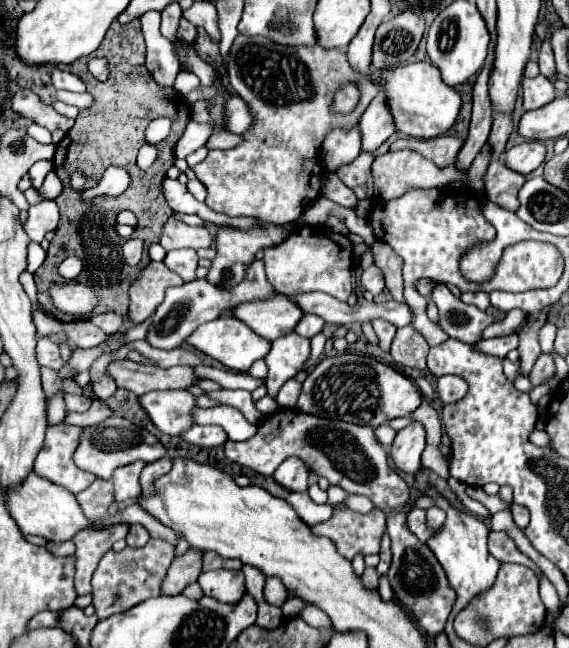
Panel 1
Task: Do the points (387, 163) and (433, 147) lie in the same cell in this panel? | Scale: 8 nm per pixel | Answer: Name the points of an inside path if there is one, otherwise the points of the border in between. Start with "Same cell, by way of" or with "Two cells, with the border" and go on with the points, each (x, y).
Two cells, with the border (390, 151), (415, 150), (417, 153), (422, 154), (424, 158), (431, 160), (438, 168), (455, 165)

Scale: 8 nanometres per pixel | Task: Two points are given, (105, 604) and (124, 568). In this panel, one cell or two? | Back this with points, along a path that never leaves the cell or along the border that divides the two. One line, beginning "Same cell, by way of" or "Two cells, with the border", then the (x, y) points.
Same cell, by way of (112, 587)

